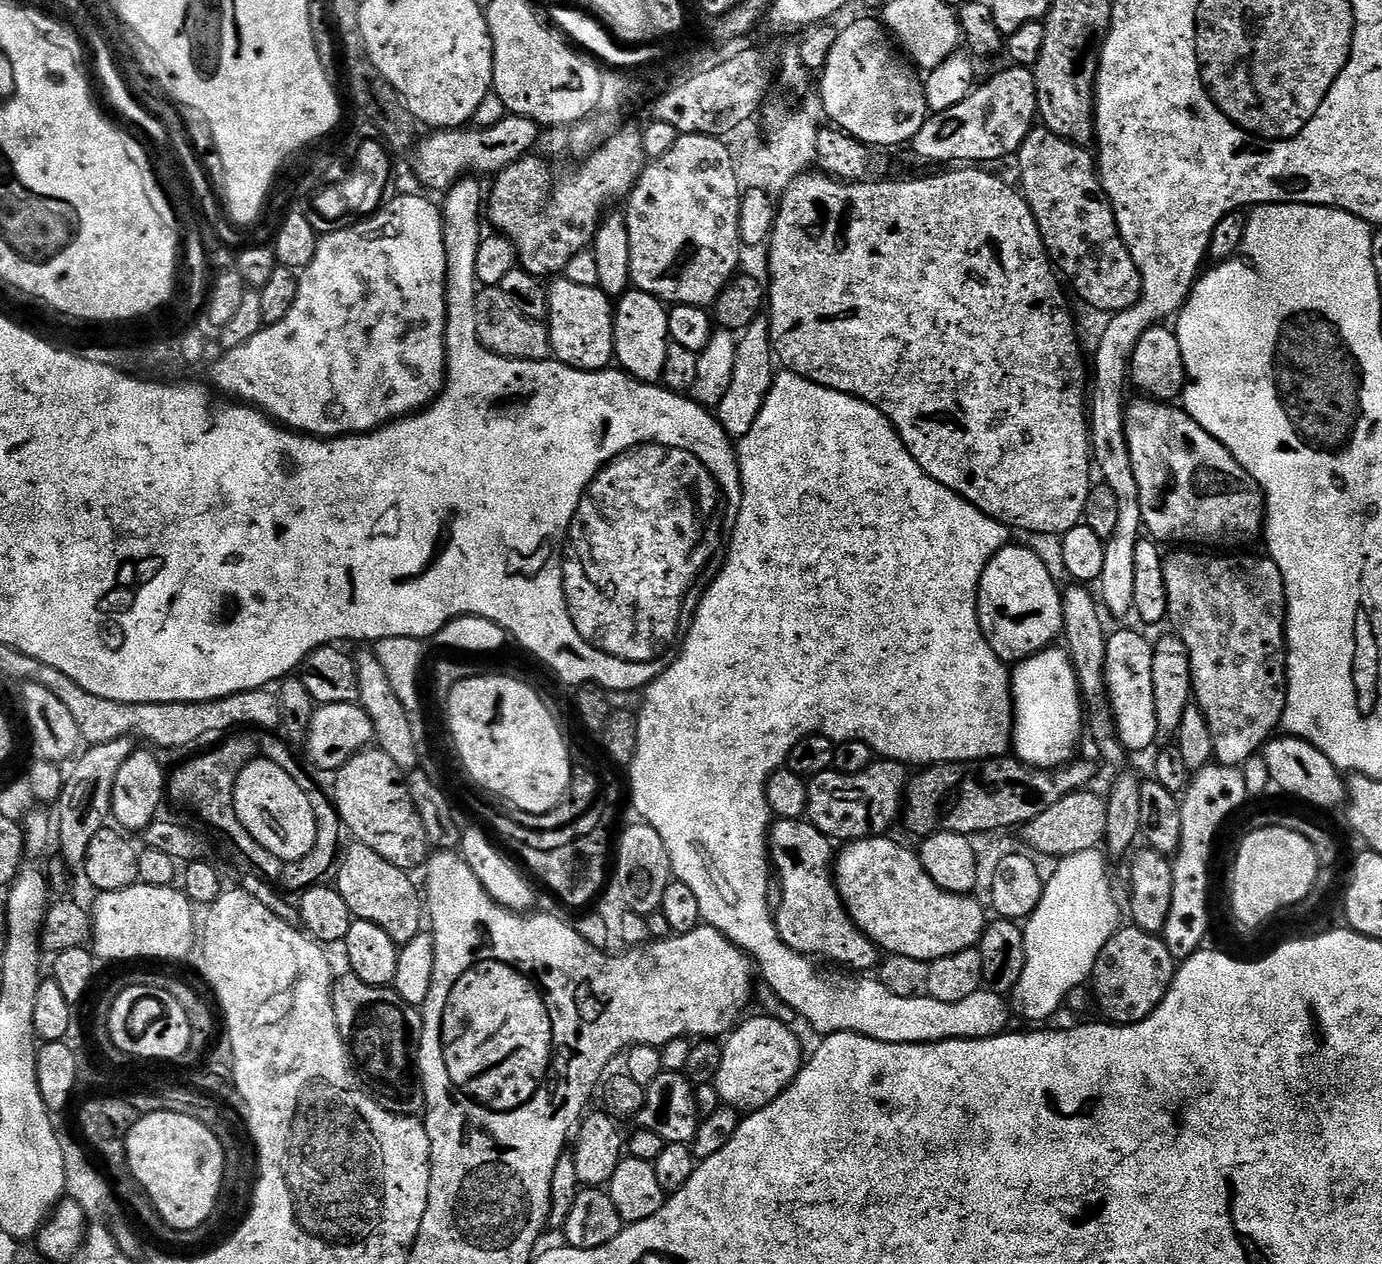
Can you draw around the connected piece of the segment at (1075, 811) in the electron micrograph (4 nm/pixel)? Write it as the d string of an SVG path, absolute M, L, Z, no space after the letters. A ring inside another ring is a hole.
M1081 790L1072 792L1066 798L1059 800L1050 808L1044 810L1038 818L1034 818L1029 824L1023 825L1024 840L1036 852L1041 852L1044 856L1056 856L1055 858L1063 858L1065 856L1073 856L1074 854L1082 854L1099 849L1105 843L1106 832L1106 814L1107 799L1103 795L1101 797L1093 790Z

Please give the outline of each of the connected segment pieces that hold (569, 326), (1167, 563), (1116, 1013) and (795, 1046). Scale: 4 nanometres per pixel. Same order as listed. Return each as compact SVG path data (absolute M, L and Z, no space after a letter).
M560 280L547 289L547 327L555 359L587 372L601 371L613 363L616 350L616 317L610 297L597 285L580 285Z
M1184 550L1188 552L1176 552L1172 557L1167 557L1164 560L1164 588L1168 592L1168 606L1166 609L1167 615L1172 615L1172 620L1177 624L1178 635L1183 640L1185 646L1188 648L1188 661L1192 663L1192 691L1194 693L1194 700L1199 705L1206 720L1208 721L1209 730L1212 732L1212 738L1215 741L1215 759L1223 765L1235 765L1244 766L1248 759L1252 755L1259 753L1263 749L1264 745L1269 740L1273 739L1274 733L1281 727L1284 718L1284 708L1288 704L1288 670L1286 667L1286 621L1288 619L1288 599L1286 598L1286 590L1284 589L1284 579L1282 574L1278 570L1278 566L1267 555L1261 554L1261 556L1199 556L1199 551L1196 550Z
M1135 926L1123 927L1108 941L1106 955L1096 960L1094 969L1096 996L1101 1010L1109 1016L1105 1017L1116 1026L1142 1022L1168 997L1177 971L1178 960L1159 935Z
M756 1016L739 1025L727 1037L728 1045L725 1043L722 1048L722 1055L719 1057L720 1069L716 1072L714 1085L719 1092L719 1099L725 1105L733 1109L759 1110L772 1104L780 1095L790 1087L800 1074L802 1067L802 1056L800 1060L800 1040L780 1020L771 1020L768 1016Z

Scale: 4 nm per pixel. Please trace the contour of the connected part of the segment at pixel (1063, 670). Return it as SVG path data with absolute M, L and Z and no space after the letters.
M1053 646L1043 652L1037 652L1035 656L1029 656L1026 660L1021 660L1015 665L1012 677L1012 707L1014 709L1014 723L1012 726L1012 748L1015 759L1021 760L1023 764L1030 765L1031 768L1047 768L1049 770L1059 768L1071 761L1077 755L1076 747L1080 744L1080 731L1083 733L1086 728L1086 712L1082 707L1080 699L1080 682L1076 678L1076 669L1072 667L1072 657L1063 647Z

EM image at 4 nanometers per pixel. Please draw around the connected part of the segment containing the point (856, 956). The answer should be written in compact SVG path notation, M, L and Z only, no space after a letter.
M777 819L769 833L770 858L776 869L776 876L780 878L780 890L782 902L775 909L774 917L776 928L784 942L796 952L802 952L807 956L824 954L826 957L854 970L862 970L866 966L866 946L868 939L860 929L852 922L851 913L848 911L843 896L840 895L835 883L833 864L833 841L823 832L817 830L814 825L806 820Z

